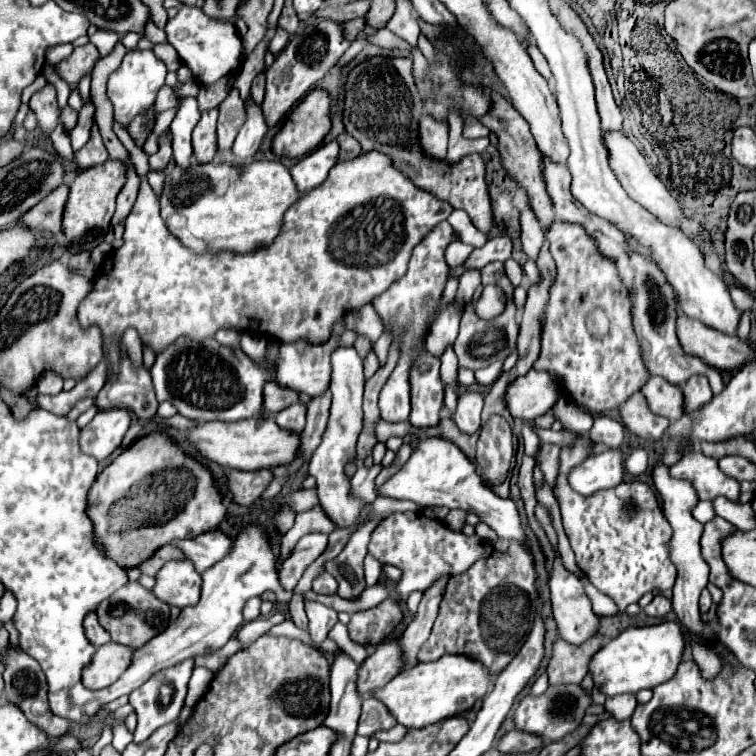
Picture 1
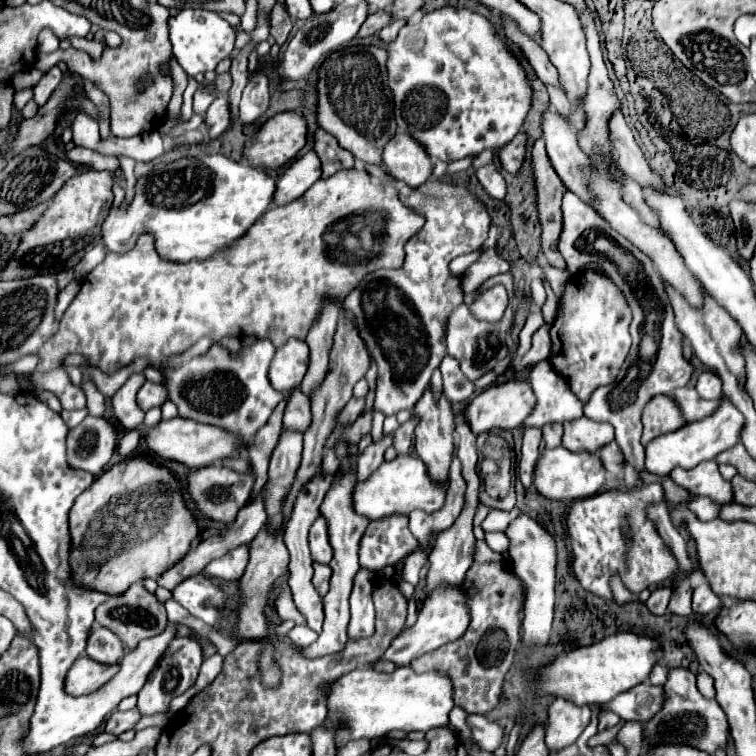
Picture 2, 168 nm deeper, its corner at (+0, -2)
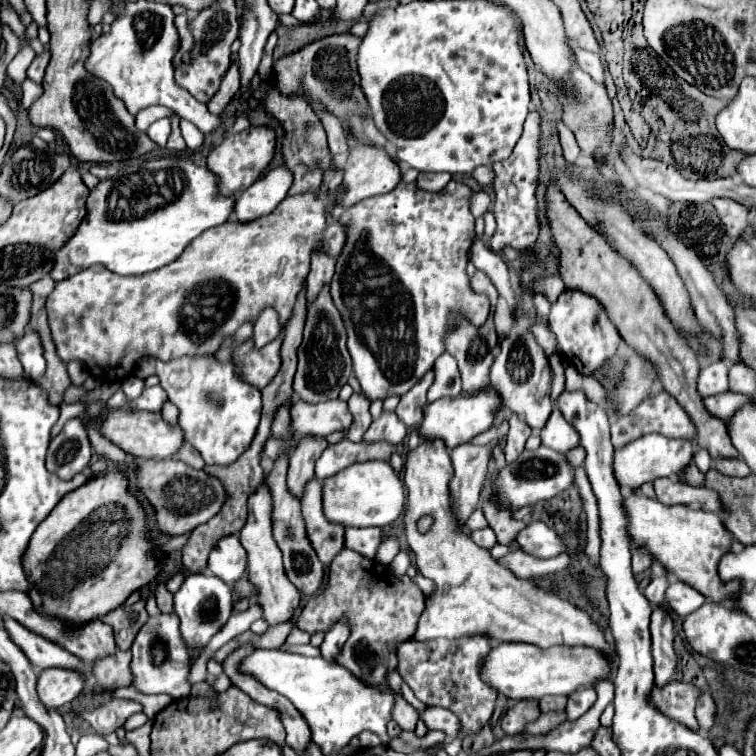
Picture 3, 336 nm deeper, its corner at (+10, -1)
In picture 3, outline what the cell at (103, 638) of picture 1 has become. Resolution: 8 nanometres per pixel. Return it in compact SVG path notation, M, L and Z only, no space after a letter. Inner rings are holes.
M116 649L112 655L104 655L92 663L92 679L98 687L126 687L132 681L130 651Z

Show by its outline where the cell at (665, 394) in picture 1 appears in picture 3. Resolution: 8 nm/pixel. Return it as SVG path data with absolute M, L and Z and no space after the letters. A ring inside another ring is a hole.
M724 391L718 395L706 397L704 407L708 409L710 415L714 415L718 419L728 419L728 415L732 415L732 411L736 411L736 407L740 407L740 403L744 403L744 399L746 399L746 395Z

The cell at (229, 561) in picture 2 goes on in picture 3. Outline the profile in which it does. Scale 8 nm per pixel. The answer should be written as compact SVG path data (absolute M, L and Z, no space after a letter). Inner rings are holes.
M228 535L216 543L208 557L208 571L220 577L226 585L232 585L246 571L246 551L238 541L238 535Z

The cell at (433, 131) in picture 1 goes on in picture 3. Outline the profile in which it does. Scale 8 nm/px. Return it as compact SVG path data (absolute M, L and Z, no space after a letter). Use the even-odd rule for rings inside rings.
M356 143L350 149L350 155L348 155L346 165L344 165L344 181L342 183L346 187L346 195L342 197L340 207L348 209L348 207L360 203L362 199L382 195L382 193L390 193L400 181L402 181L402 171L400 171L398 163L388 155L388 151L384 147Z

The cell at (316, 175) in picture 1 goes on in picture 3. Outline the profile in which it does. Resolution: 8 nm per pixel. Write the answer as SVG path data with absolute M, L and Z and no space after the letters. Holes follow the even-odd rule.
M286 165L270 169L264 177L260 177L252 187L238 195L234 219L252 221L256 217L264 217L276 209L276 205L288 197L288 191L294 183L294 175Z

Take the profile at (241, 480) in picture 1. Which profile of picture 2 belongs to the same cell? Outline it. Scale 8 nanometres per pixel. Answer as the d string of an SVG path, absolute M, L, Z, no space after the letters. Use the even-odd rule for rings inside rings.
M210 464L206 468L200 468L200 470L192 470L188 476L186 476L186 490L192 498L192 502L196 504L198 512L214 522L234 522L238 510L248 502L250 498L250 492L252 492L252 486L254 486L254 478L252 474L238 474L234 470L228 470L220 464Z

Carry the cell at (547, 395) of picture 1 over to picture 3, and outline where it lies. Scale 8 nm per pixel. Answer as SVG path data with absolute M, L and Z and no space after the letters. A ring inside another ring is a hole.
M482 389L472 395L458 395L458 397L444 397L434 403L430 403L424 411L424 421L420 425L422 437L440 437L448 445L448 449L454 449L456 445L472 441L476 435L488 431L500 411L504 407L504 401L496 391Z

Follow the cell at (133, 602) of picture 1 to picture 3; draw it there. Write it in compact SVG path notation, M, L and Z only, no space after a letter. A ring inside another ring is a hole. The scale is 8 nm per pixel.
M140 599L134 605L120 605L112 609L108 615L102 615L100 621L108 623L114 629L116 645L124 651L128 651L138 635L138 631L146 625L148 621L148 611L146 611L146 601Z

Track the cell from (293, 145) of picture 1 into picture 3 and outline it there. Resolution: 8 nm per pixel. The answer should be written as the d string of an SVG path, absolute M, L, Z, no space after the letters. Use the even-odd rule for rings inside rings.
M248 127L240 133L230 133L226 139L208 155L208 169L222 179L222 193L232 195L246 191L254 185L262 171L270 165L276 153L276 131L272 127Z

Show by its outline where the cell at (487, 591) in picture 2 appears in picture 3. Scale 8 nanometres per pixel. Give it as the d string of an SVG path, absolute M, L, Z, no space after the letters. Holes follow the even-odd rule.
M470 635L456 639L448 645L448 649L444 645L408 641L398 647L398 671L422 703L454 711L462 723L462 737L466 737L490 721L498 697L498 691L484 683L480 673L480 665L484 663L490 649L492 645L488 635Z

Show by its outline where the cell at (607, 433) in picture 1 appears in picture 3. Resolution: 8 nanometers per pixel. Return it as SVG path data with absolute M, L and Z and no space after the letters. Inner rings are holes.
M554 407L544 431L540 433L542 437L542 445L552 447L560 453L568 453L570 449L574 449L580 443L580 435L578 431L564 419L562 411L558 407Z

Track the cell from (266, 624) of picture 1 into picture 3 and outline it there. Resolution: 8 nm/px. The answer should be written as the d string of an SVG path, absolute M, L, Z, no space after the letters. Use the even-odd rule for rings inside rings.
M114 699L108 701L104 705L100 705L98 709L86 713L86 721L92 725L92 729L100 735L112 733L118 727L124 725L124 721L132 715L132 713L140 713L142 705L136 701L128 701L128 699Z

